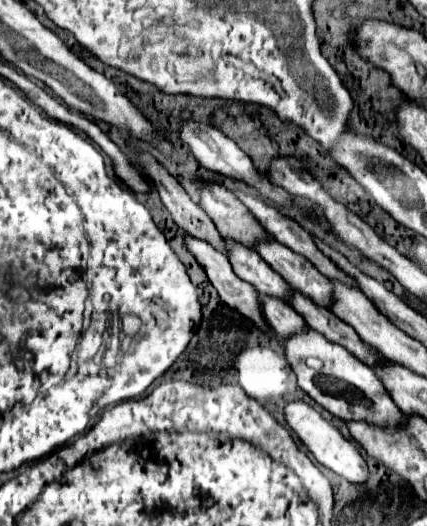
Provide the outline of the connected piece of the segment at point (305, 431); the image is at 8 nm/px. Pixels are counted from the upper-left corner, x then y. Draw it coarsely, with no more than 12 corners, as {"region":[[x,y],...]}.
{"region":[[289,402],[285,416],[319,464],[359,486],[369,468],[357,446],[315,408]]}

